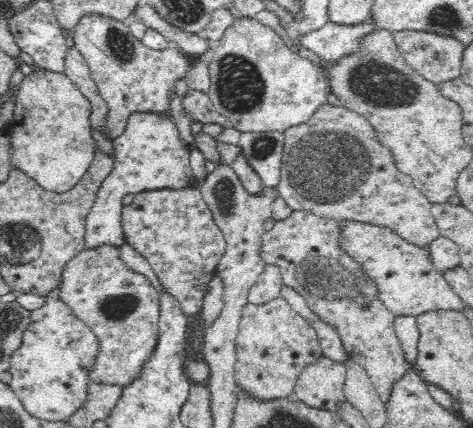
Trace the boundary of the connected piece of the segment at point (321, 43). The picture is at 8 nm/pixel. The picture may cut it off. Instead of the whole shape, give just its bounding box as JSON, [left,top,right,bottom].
[301,21,375,61]

